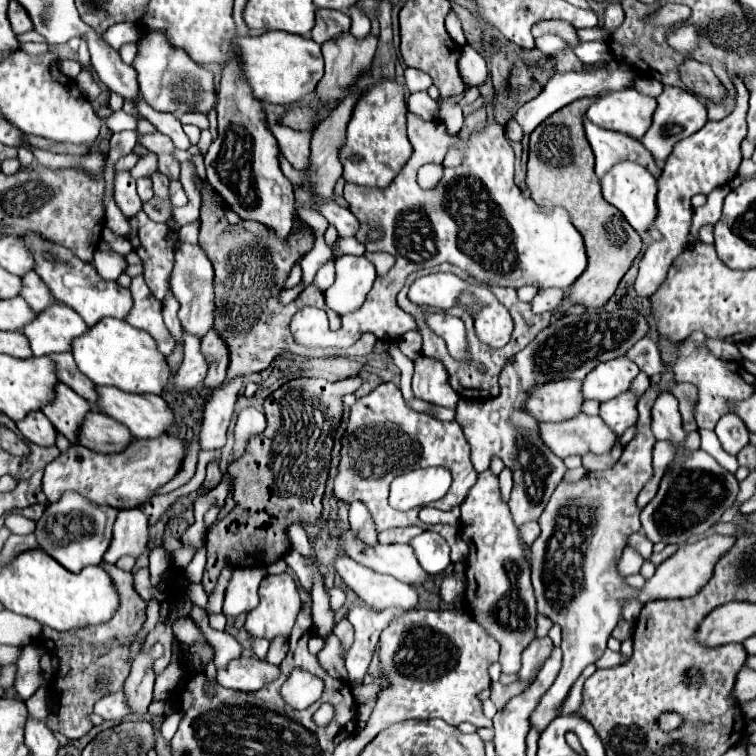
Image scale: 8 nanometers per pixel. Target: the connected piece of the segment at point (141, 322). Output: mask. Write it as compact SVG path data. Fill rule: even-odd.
M142 276L132 278L130 284L130 292L132 292L132 310L128 312L128 316L124 320L128 320L128 324L148 332L154 340L158 350L168 356L174 350L174 338L170 336L168 328L164 326L162 320L162 302L158 302L156 298L152 298L152 292L148 290L146 282Z

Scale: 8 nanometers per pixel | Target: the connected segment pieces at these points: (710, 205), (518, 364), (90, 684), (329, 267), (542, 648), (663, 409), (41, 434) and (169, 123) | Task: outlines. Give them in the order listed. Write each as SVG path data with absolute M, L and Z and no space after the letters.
M728 184L724 186L718 186L714 192L708 194L708 202L704 208L700 210L694 210L694 218L692 218L692 230L690 230L690 240L688 244L694 244L698 238L696 238L696 232L702 224L716 224L720 220L720 214L722 214L722 202L726 198L726 194L730 192L732 188Z
M620 308L614 312L592 310L584 314L568 314L554 320L546 330L542 330L522 352L510 360L500 374L500 394L492 400L464 400L460 398L456 406L456 422L462 426L468 444L472 446L472 464L478 472L490 466L490 458L496 454L502 462L512 468L514 490L510 498L510 512L516 528L526 522L538 520L548 504L554 488L566 474L566 464L556 458L538 436L538 422L522 412L526 392L534 384L560 378L582 380L598 362L606 362L624 356L640 338L648 332L646 318L630 308Z
M102 562L100 566L108 572L116 586L116 592L120 594L120 606L116 614L100 626L70 630L66 634L44 626L42 634L34 640L38 646L44 646L44 650L50 650L58 656L62 656L64 652L64 666L56 670L54 680L50 682L54 708L48 716L48 726L52 732L60 732L70 740L82 738L94 726L90 714L98 698L108 692L122 690L122 684L130 672L130 644L146 620L146 602L134 592L132 574L116 568L114 564Z
M328 260L316 274L314 278L314 284L320 288L320 290L328 290L336 280L336 268L334 268L334 260Z
M548 636L532 640L530 646L522 654L522 670L518 672L518 680L532 684L536 680L542 664L550 656L552 648L554 648L554 644L552 644L552 640Z
M662 392L652 406L652 432L656 440L670 440L682 444L686 434L682 430L682 418L678 412L678 400L670 392Z
M32 410L32 414L28 414L16 426L26 440L30 440L38 446L50 446L56 440L56 428L40 410Z
M138 94L138 98L136 98L136 110L138 110L138 114L144 116L150 124L154 124L156 130L160 130L162 134L170 136L170 140L174 142L176 148L188 150L188 148L192 146L190 140L188 140L188 136L186 136L184 130L182 130L180 120L178 120L174 114L164 114L164 112L152 110L152 106L148 106L148 102L144 102L142 94Z

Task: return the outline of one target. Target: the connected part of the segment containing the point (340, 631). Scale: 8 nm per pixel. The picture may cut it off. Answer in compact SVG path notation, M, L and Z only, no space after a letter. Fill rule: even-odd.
M342 618L342 620L336 624L334 634L340 638L340 642L342 642L342 646L344 646L344 654L346 654L346 650L352 646L352 638L354 638L352 624L350 624L346 618Z

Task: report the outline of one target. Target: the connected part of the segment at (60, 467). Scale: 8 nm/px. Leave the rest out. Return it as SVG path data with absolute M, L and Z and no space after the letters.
M160 434L150 440L132 440L124 452L98 454L80 444L72 444L66 452L54 458L42 478L42 490L48 502L56 502L64 492L78 492L100 506L112 508L136 508L146 502L154 488L166 484L182 466L184 442L178 434Z

